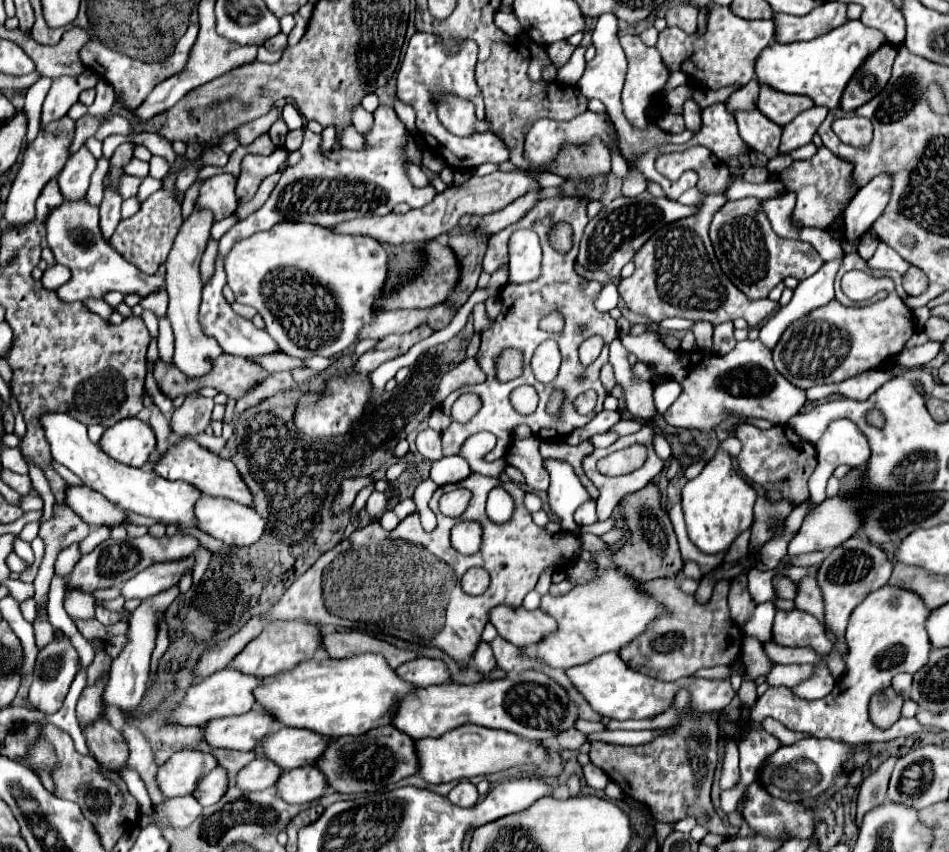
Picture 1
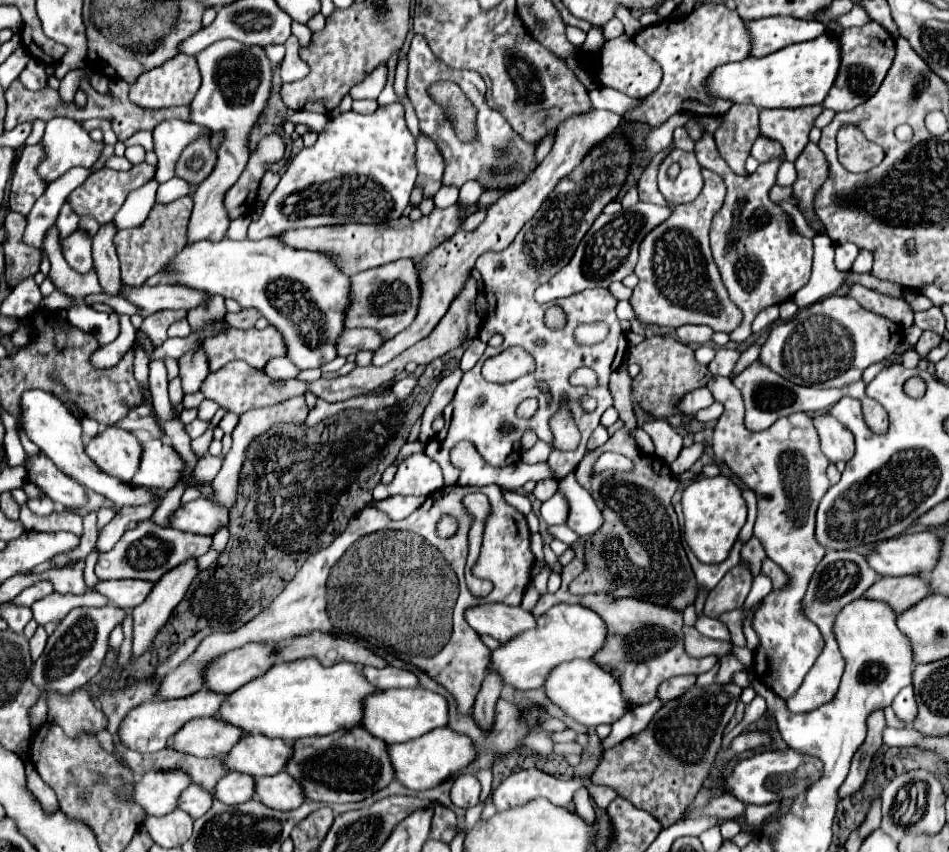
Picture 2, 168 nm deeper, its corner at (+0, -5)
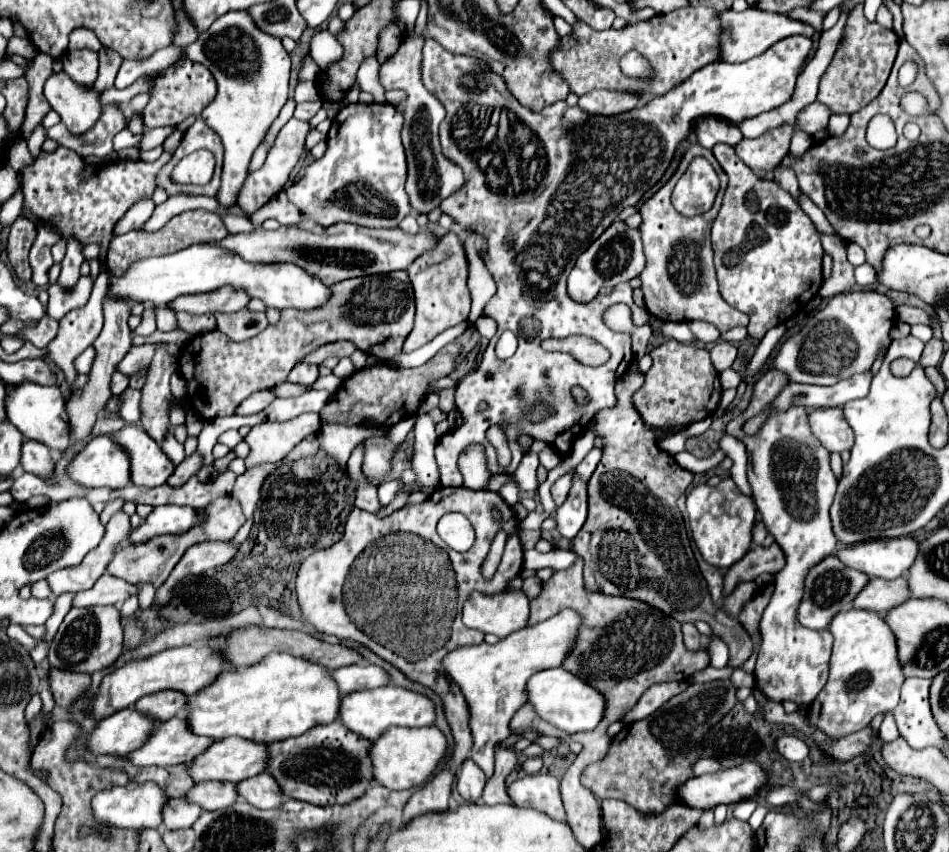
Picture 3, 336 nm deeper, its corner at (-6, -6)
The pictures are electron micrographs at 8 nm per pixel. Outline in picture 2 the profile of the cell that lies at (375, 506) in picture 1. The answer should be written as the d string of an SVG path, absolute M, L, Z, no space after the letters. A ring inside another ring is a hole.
M415 452L407 456L395 474L391 484L379 482L373 490L375 500L383 500L395 495L423 496L435 492L443 486L443 474L435 460L431 460L423 452ZM405 480L405 482L403 482Z

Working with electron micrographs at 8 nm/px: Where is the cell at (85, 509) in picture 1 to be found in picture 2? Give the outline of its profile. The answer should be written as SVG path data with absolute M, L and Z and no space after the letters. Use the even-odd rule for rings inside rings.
M45 454L27 456L25 470L27 480L39 486L53 502L59 502L67 508L81 508L87 502L83 486L61 472Z

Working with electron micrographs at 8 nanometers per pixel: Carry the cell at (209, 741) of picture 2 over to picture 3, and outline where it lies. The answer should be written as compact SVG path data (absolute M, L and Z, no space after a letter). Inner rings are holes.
M175 715L171 721L159 723L155 733L151 735L151 741L143 745L143 749L137 749L135 753L129 753L129 761L139 767L149 765L177 765L187 763L199 757L199 753L207 751L215 739L211 737L199 737L191 733L191 727L187 725L185 715Z

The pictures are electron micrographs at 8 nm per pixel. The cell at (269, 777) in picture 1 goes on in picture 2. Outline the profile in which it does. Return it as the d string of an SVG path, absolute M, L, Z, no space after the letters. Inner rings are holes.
M229 772L225 774L213 790L213 798L221 800L223 804L241 804L253 798L255 780L251 776L245 776L241 772Z

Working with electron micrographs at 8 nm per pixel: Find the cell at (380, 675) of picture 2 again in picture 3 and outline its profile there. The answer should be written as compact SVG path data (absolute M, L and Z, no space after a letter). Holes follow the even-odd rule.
M369 663L349 665L333 671L333 677L341 689L341 693L353 693L353 691L365 691L375 689L391 683L391 677L385 669Z

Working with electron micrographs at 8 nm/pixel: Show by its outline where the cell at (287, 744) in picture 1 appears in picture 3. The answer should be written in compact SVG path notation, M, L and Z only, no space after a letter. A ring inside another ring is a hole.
M227 737L223 741L215 741L207 753L201 753L191 765L189 773L195 777L195 781L231 781L239 783L243 779L255 777L263 771L267 771L267 765L271 761L269 745L261 741L247 741L241 737Z

